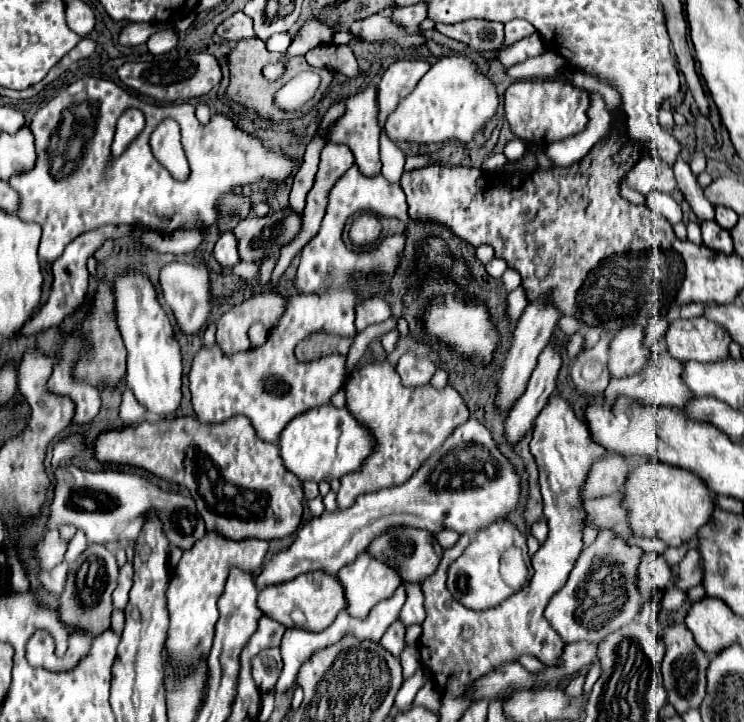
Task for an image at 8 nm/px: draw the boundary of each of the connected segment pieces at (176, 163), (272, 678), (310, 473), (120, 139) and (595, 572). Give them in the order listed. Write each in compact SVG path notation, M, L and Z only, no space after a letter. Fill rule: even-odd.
M168 118L162 120L160 126L152 132L150 136L150 148L154 158L176 178L176 180L186 180L190 174L188 160L182 152L180 136L176 134L178 122Z
M278 648L262 650L252 658L252 678L262 692L274 688L280 672L282 672L282 658Z
M318 406L290 420L278 440L278 448L284 460L284 468L290 470L300 482L330 482L348 472L356 472L366 456L372 454L374 438L368 434L366 428L358 424L358 420L346 408Z
M128 108L128 112L124 112L118 120L116 126L116 136L114 136L114 144L112 144L112 154L120 156L126 146L138 138L138 134L144 130L144 114L136 108Z
M602 530L596 542L580 554L564 588L552 596L544 610L546 620L564 644L582 640L598 644L636 616L642 600L642 594L636 588L636 566L642 554L640 548L628 546L610 530Z

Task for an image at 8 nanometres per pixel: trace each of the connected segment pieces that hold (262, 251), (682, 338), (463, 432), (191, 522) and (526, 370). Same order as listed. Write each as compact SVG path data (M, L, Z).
M290 206L284 210L270 210L262 218L246 218L236 228L240 258L246 262L262 262L270 256L272 248L280 252L282 246L292 242L302 226L302 214Z
M676 318L666 330L668 354L680 362L710 362L728 356L728 332L706 318Z
M468 418L460 424L446 442L414 472L414 476L400 484L378 492L360 496L352 508L338 512L324 512L302 526L292 546L266 562L264 572L256 578L256 586L270 586L286 582L304 572L322 570L336 574L342 566L350 564L362 554L368 544L390 526L416 526L428 532L442 528L456 530L458 534L472 534L498 518L506 518L518 504L518 474L512 464L498 452L496 442L488 428L478 420Z
M54 466L52 472L56 476L56 488L48 514L48 530L56 530L60 524L70 524L82 530L88 542L108 544L116 540L136 540L146 522L146 514L154 510L154 516L162 522L162 530L172 546L188 550L206 534L204 520L198 516L192 498L164 492L142 476L114 470L88 472L76 466Z
M534 302L534 304L526 306L522 318L516 324L514 342L512 342L512 348L510 348L506 360L504 360L504 370L498 380L498 394L496 394L494 404L500 410L510 410L512 404L518 400L518 396L522 396L522 392L526 390L526 384L536 368L536 360L538 360L540 352L546 348L546 344L554 332L554 324L560 316L562 316L562 312L558 312L558 308L550 306L548 302Z

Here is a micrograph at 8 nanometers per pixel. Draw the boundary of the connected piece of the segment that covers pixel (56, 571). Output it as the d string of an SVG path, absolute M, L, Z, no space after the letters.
M66 562L58 564L56 568L52 568L52 572L40 572L38 574L40 586L46 588L50 594L56 594L56 590L64 590L66 572L68 572L68 564Z

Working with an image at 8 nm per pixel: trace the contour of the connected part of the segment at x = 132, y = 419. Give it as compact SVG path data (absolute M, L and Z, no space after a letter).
M126 390L122 394L122 404L120 404L120 420L124 424L136 424L142 422L146 414L146 408L138 404L138 400L134 398L134 394L130 390Z

